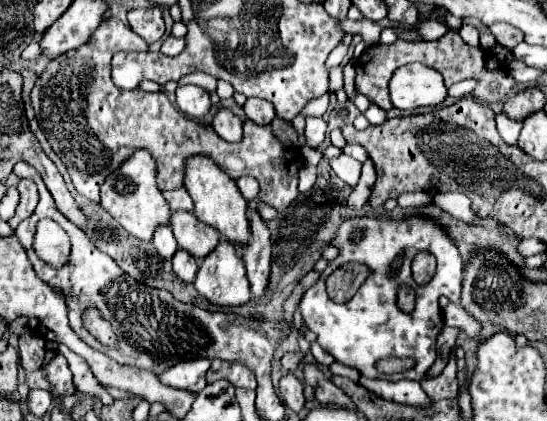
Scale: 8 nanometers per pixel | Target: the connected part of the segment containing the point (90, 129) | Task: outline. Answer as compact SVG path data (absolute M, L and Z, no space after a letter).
M108 18L96 28L88 44L54 58L32 90L32 106L40 128L52 150L60 154L78 194L98 202L98 192L106 176L136 150L148 150L158 162L158 186L162 190L182 188L186 160L190 156L206 156L234 180L240 176L254 176L260 182L260 194L248 201L249 209L256 209L260 202L266 202L280 212L294 202L298 196L298 170L302 166L300 152L296 154L294 150L284 148L272 136L270 126L258 126L250 120L244 122L242 142L230 144L222 140L210 124L180 114L164 92L118 88L110 76L110 60L121 50L146 52L148 44L132 32L130 26L116 18Z

